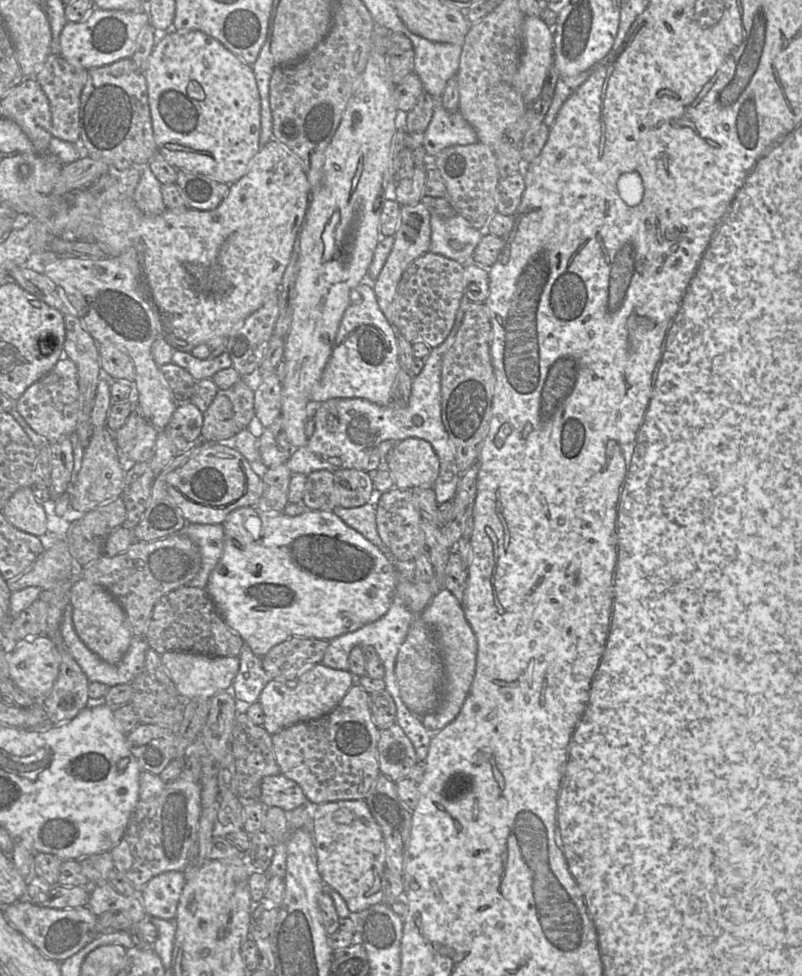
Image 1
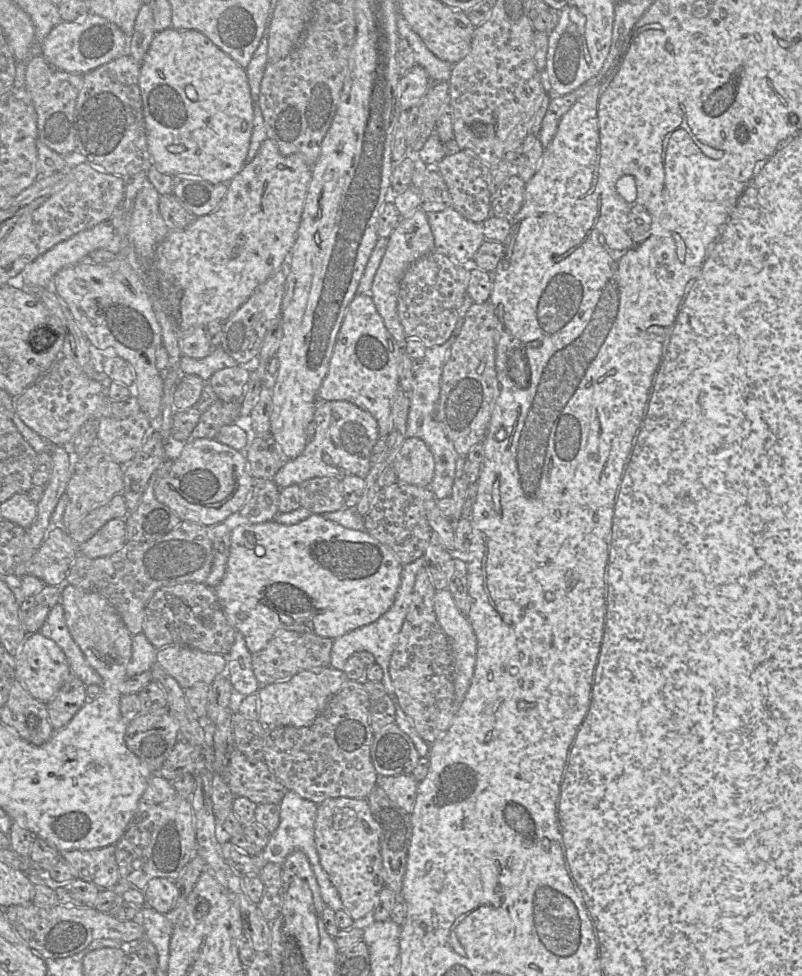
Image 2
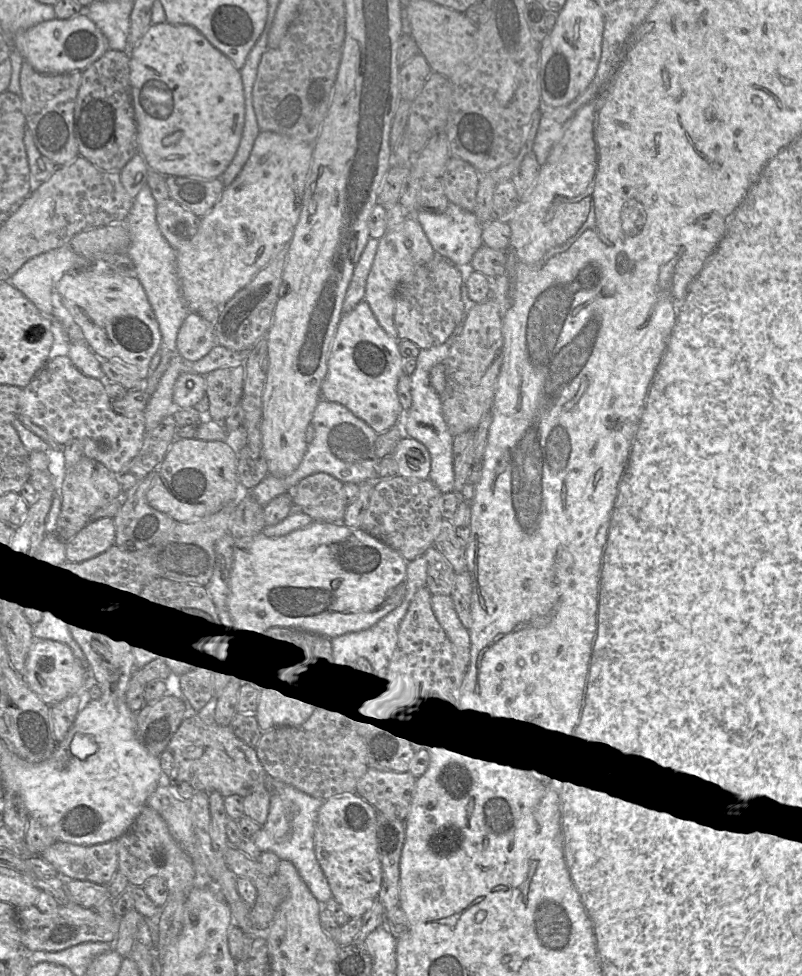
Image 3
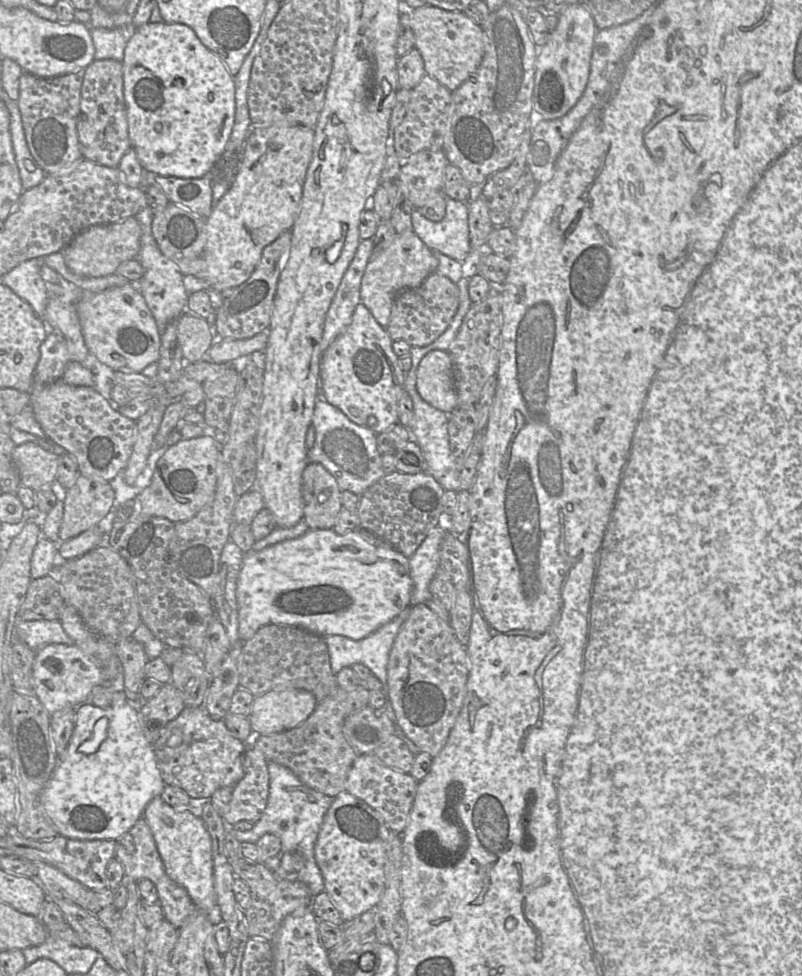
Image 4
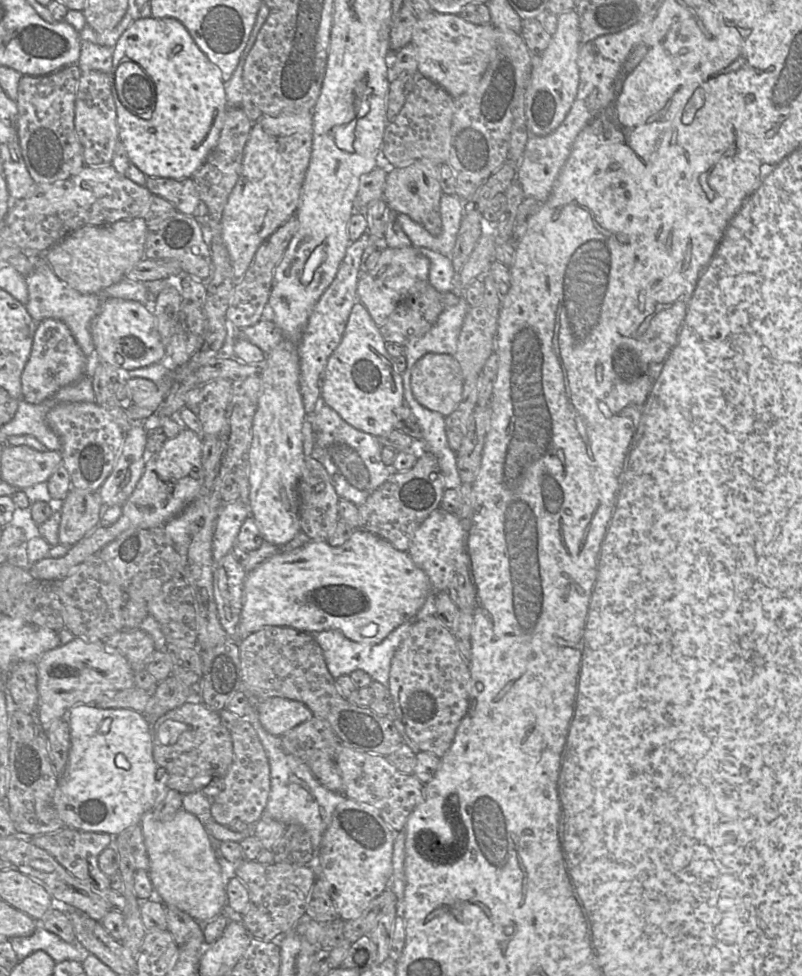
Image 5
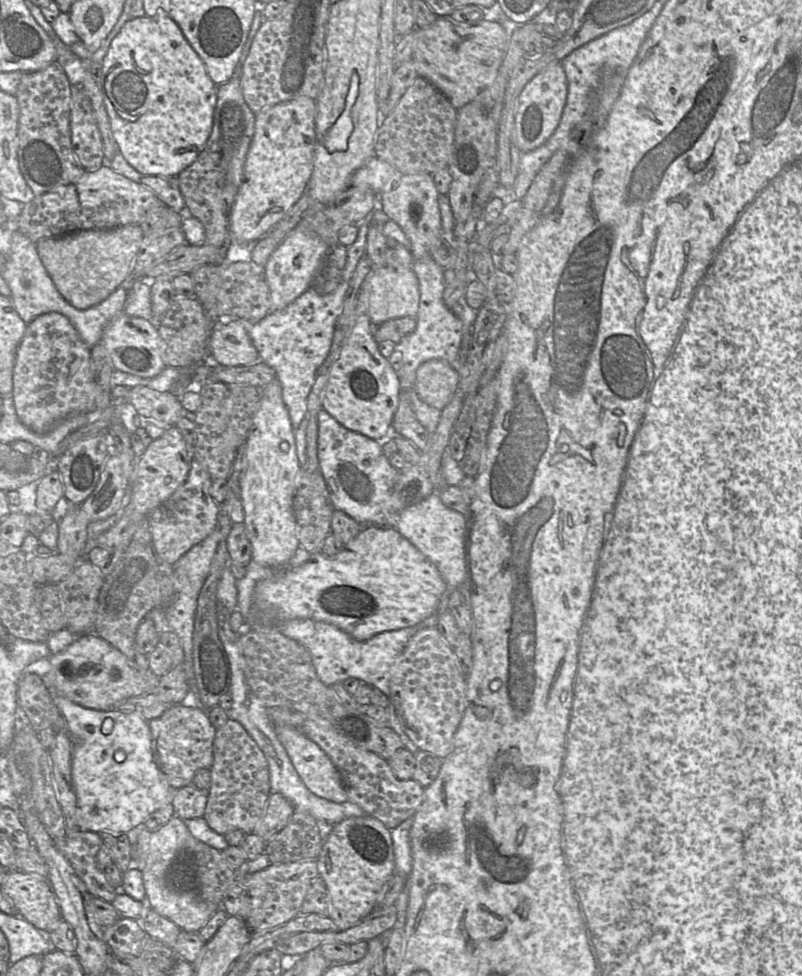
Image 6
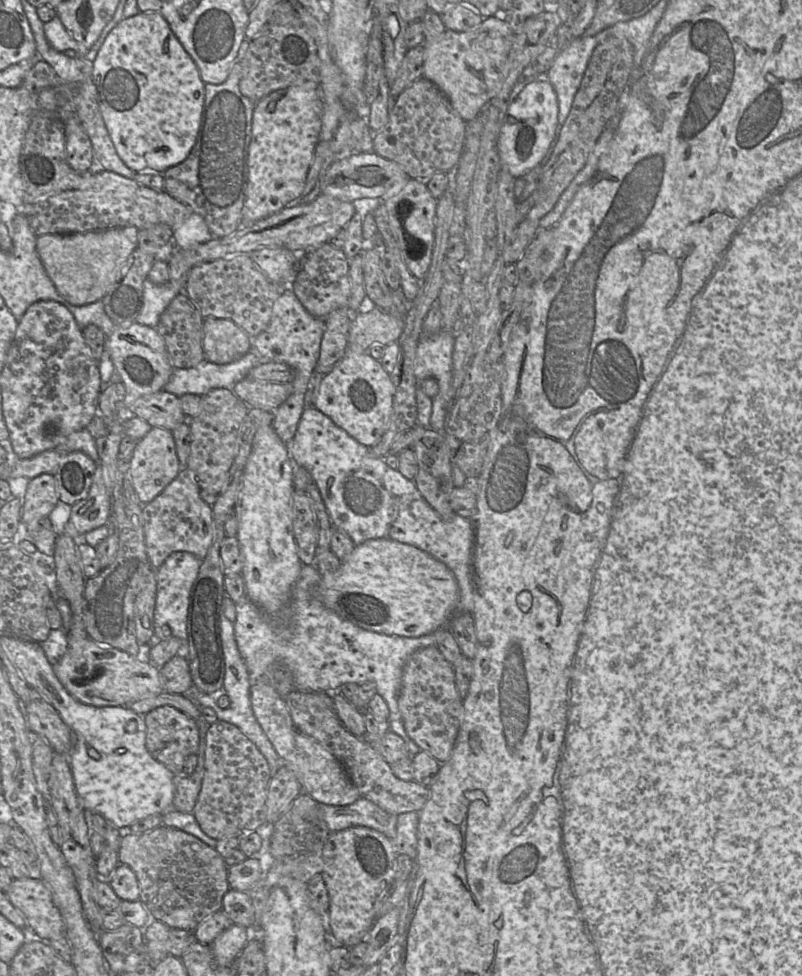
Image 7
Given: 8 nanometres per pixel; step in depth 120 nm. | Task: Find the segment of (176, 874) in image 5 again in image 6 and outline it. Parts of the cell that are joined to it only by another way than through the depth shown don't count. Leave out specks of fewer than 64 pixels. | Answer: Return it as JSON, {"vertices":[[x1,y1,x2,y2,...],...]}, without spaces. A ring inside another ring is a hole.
{"vertices":[[173,815,156,831,141,830,134,847,137,849,137,867,140,869,145,888,145,903,159,915,171,920,181,930,197,933,220,904,203,900,195,888,178,890,169,883,169,874,174,865,188,856,189,841,194,839,183,819]]}

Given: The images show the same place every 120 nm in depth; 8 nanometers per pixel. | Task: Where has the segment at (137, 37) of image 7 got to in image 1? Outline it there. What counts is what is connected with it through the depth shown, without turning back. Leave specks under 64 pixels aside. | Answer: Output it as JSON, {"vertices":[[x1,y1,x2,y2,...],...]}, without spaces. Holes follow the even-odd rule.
{"vertices":[[171,30,162,35,156,42,144,75,147,82,148,102,154,139,158,152,164,156,165,160,171,166,178,170,203,174,217,182,227,184,233,184,246,174,252,159,260,150,259,138,261,131,261,100,251,65,244,63,219,41,201,31,177,32]]}

